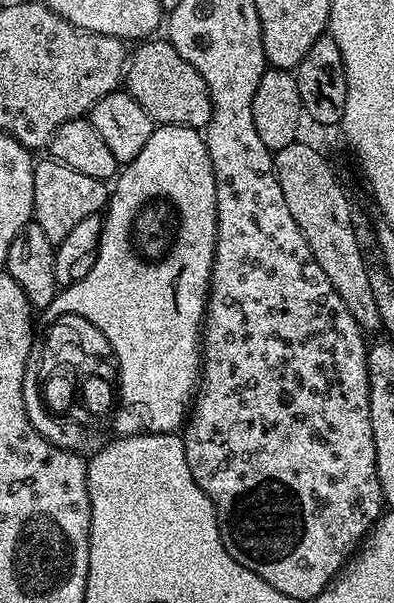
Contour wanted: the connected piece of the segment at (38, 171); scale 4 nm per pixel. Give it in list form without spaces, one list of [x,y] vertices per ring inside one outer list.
[[[39,160],[34,167],[34,215],[32,220],[42,228],[44,235],[48,235],[50,241],[57,243],[64,239],[64,235],[68,235],[68,231],[72,231],[72,227],[76,227],[76,223],[80,223],[80,219],[88,219],[105,210],[108,204],[108,185],[105,181],[92,179],[92,175],[72,171],[72,167],[59,161],[45,160]]]

